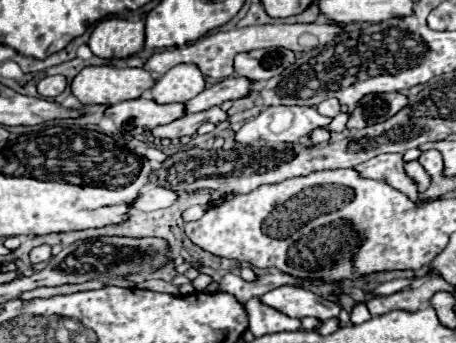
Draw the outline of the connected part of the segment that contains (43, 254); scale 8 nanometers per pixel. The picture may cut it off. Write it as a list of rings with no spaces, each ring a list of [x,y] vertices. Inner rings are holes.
[[[44,244],[44,245],[38,246],[38,247],[34,247],[33,249],[35,249],[35,250],[33,250],[33,252],[35,252],[35,253],[31,254],[31,265],[32,266],[37,263],[50,259],[51,247],[49,245]]]

